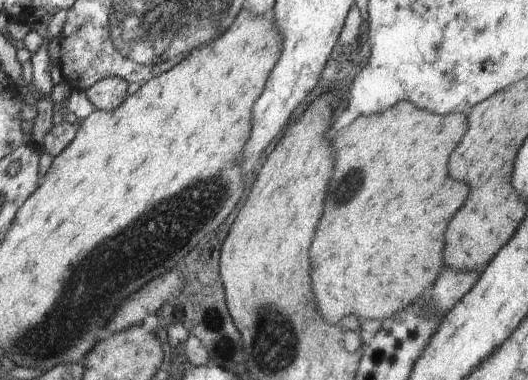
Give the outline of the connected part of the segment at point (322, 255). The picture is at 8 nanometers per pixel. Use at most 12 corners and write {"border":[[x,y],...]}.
{"border":[[467,113],[332,135],[311,257],[329,323],[419,303],[469,187]]}

